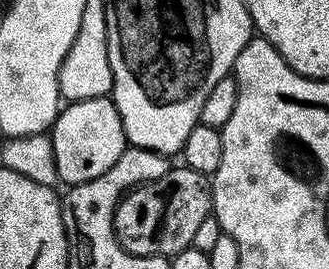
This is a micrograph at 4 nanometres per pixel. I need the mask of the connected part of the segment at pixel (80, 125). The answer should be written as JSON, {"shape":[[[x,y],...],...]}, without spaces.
{"shape":[[[109,96],[67,104],[52,126],[52,140],[58,178],[61,182],[67,181],[70,187],[96,179],[96,175],[104,175],[128,147],[122,116]]]}

